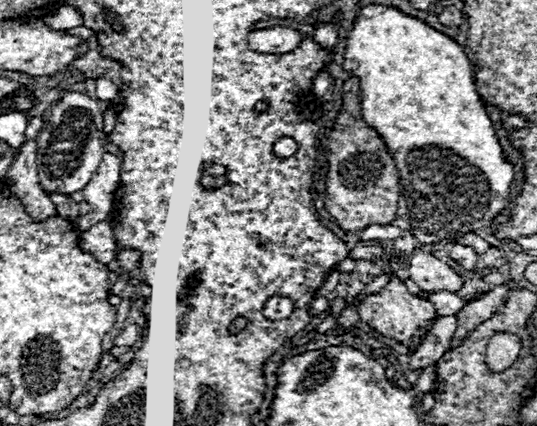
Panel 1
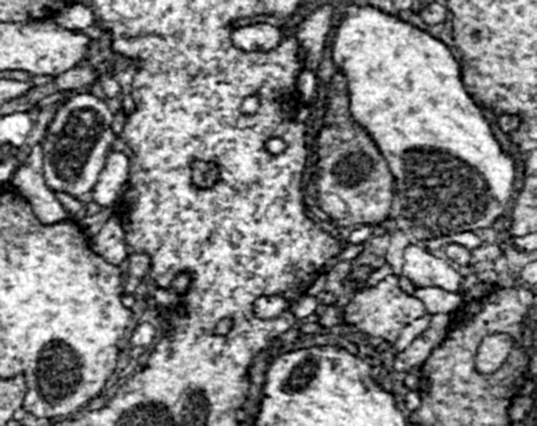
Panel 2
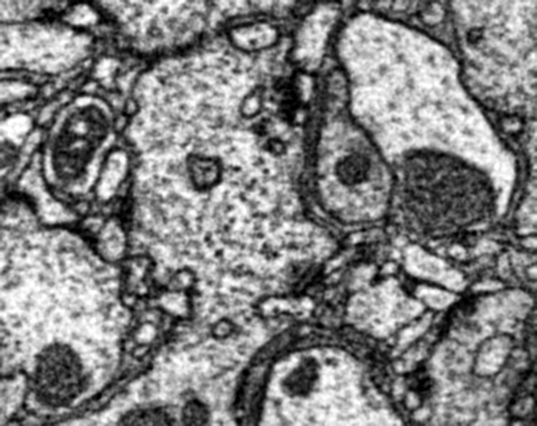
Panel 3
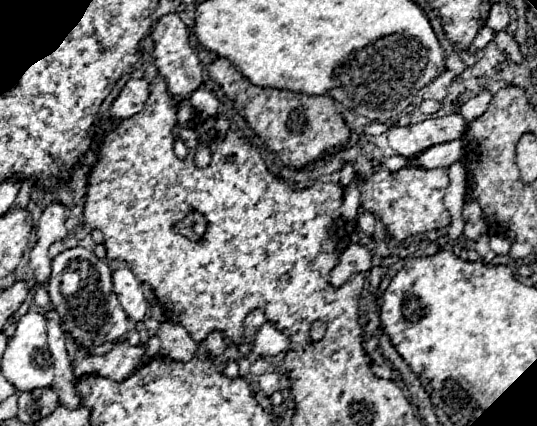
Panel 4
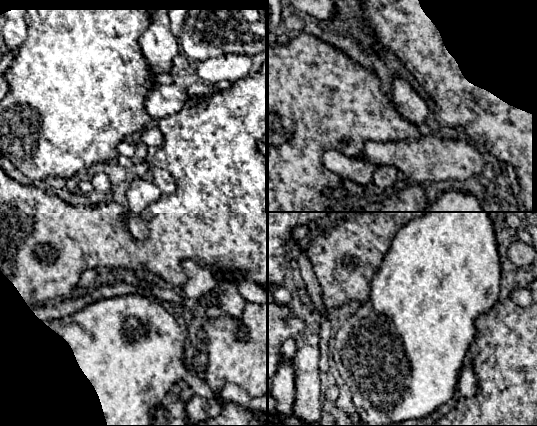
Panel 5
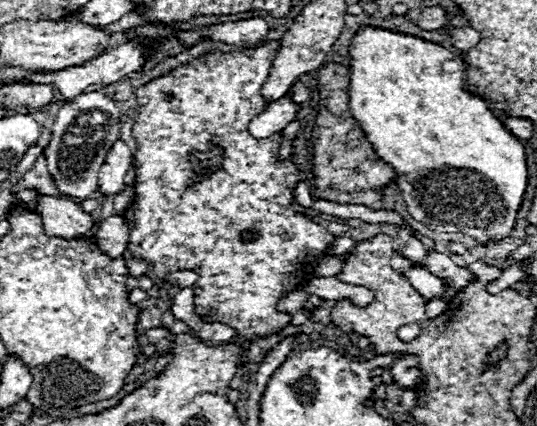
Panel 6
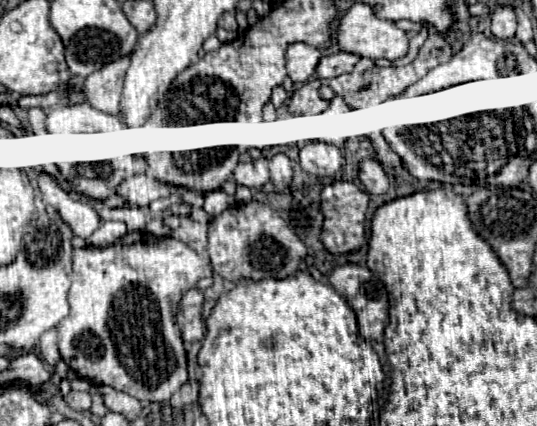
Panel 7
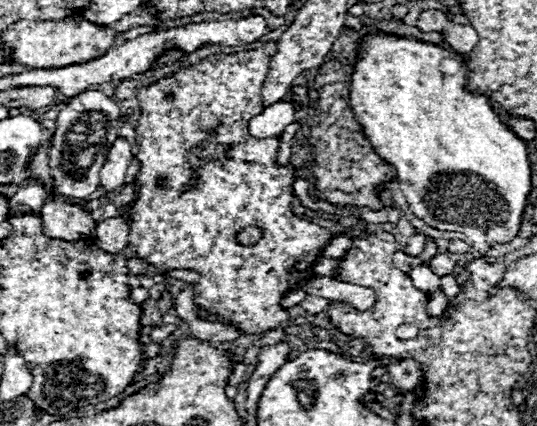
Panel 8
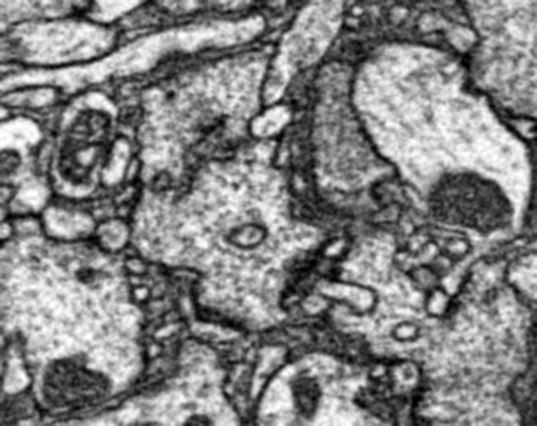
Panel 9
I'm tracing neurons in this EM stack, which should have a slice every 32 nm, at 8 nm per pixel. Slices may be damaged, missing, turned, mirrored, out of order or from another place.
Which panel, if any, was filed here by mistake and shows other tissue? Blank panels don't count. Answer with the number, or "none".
7

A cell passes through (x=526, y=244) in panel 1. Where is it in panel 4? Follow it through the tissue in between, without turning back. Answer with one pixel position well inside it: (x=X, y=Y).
(x=484, y=36)

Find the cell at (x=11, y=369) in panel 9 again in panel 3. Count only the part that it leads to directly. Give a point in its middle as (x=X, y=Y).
(x=11, y=392)

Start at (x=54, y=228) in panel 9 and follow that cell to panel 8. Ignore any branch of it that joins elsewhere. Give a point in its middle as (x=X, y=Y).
(x=62, y=220)

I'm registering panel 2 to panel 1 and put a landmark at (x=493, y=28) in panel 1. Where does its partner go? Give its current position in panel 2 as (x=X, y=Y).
(x=476, y=26)

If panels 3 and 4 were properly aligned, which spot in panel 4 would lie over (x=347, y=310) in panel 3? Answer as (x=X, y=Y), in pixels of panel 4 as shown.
(x=393, y=226)

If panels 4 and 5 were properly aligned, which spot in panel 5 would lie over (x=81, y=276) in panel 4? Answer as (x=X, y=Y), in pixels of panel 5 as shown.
(x=251, y=25)

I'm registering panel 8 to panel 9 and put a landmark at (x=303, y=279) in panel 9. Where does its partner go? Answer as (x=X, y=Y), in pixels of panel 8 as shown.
(x=303, y=279)

